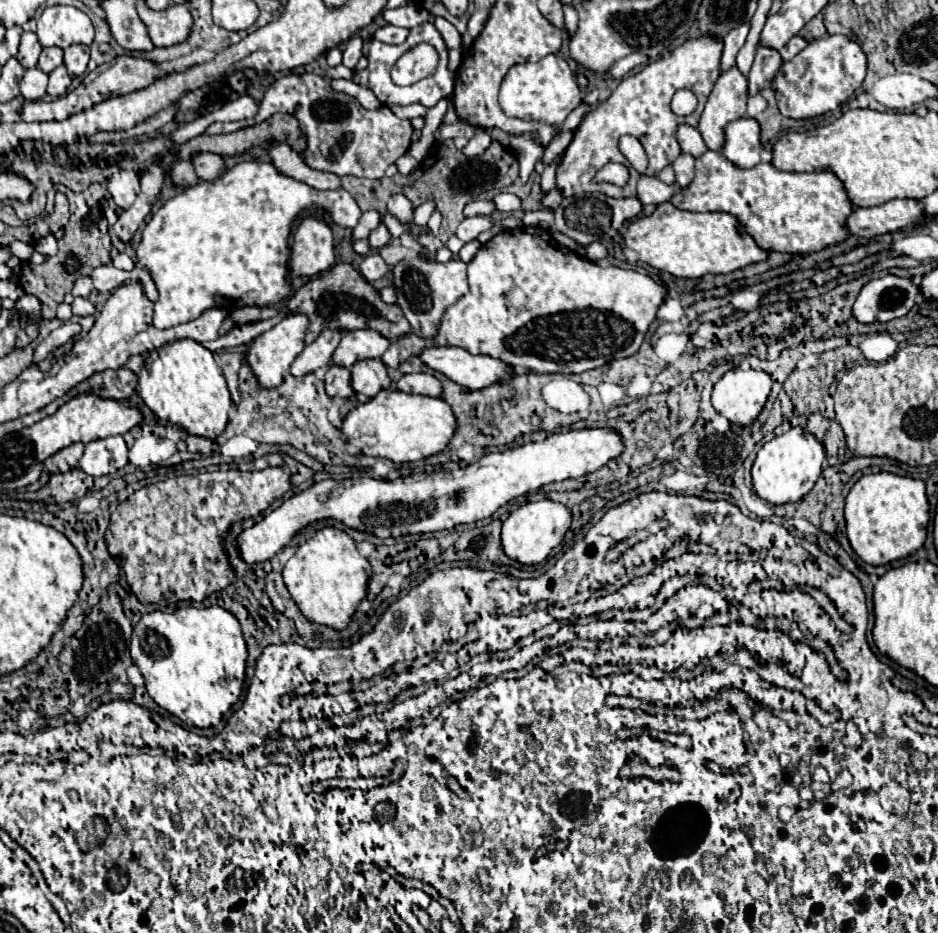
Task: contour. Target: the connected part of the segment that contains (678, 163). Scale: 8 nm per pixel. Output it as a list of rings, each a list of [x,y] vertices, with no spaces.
[[[679,154],[679,158],[673,162],[673,168],[677,174],[677,184],[687,188],[695,176],[695,158],[689,154]]]

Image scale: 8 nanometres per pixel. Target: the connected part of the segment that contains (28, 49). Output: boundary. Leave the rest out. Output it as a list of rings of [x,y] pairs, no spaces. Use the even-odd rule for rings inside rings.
[[[23,32],[21,44],[19,44],[19,54],[15,56],[23,68],[35,68],[37,60],[41,54],[41,44],[37,40],[35,32]]]

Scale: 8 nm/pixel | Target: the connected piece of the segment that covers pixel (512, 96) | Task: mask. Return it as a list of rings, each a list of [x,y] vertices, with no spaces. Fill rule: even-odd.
[[[555,54],[541,58],[539,62],[517,64],[509,70],[501,84],[499,104],[507,116],[515,116],[521,120],[535,120],[545,124],[561,126],[571,110],[581,104],[581,90],[569,70],[567,62]]]

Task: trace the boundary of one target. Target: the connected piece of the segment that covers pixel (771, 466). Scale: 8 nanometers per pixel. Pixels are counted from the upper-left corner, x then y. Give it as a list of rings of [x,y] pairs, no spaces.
[[[797,426],[781,436],[775,436],[757,452],[757,458],[753,462],[751,478],[753,478],[755,494],[767,500],[769,504],[777,504],[777,506],[801,500],[815,486],[821,474],[823,460],[825,460],[823,444],[813,434],[807,434],[803,428]]]

